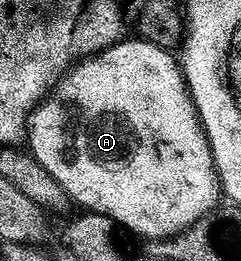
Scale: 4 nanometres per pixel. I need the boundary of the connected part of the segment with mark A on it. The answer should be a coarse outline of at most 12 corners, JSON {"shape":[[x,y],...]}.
{"shape":[[125,38],[32,109],[69,201],[155,242],[217,207],[177,57]]}

